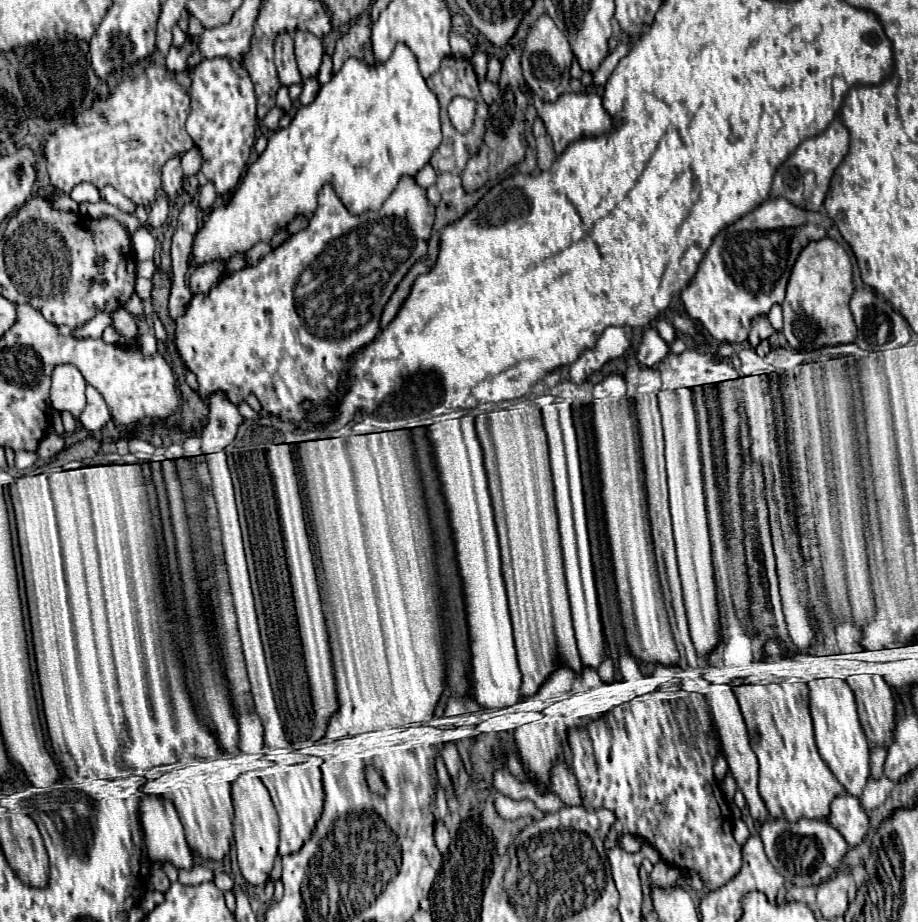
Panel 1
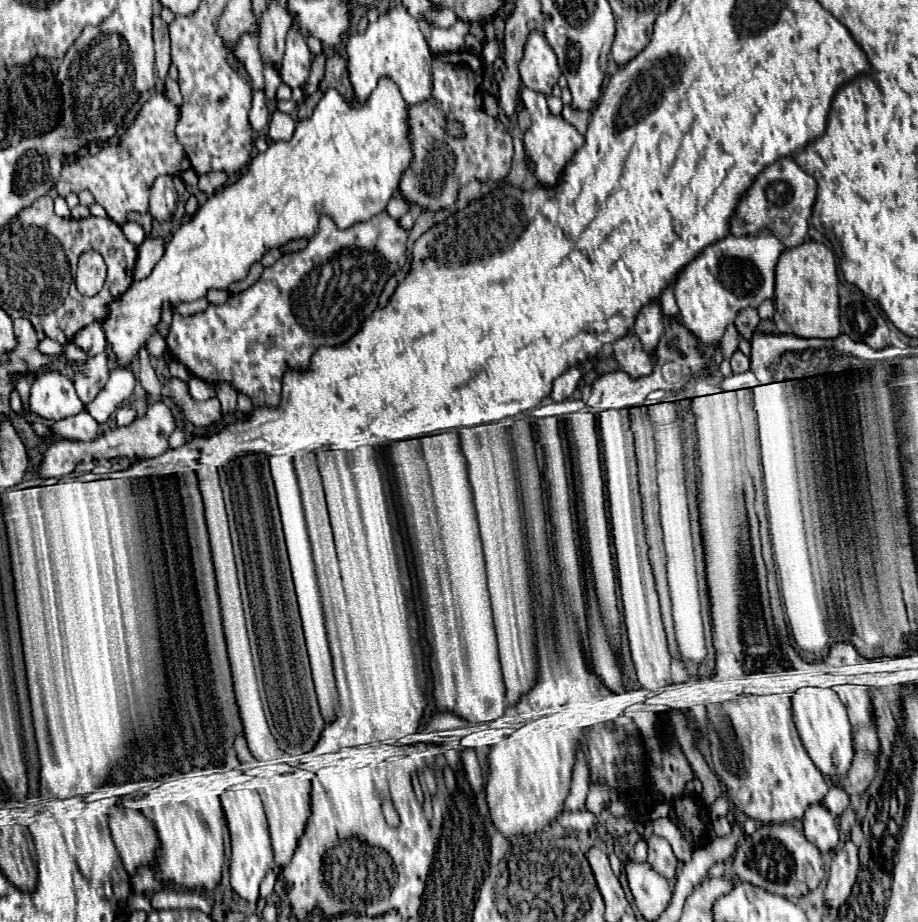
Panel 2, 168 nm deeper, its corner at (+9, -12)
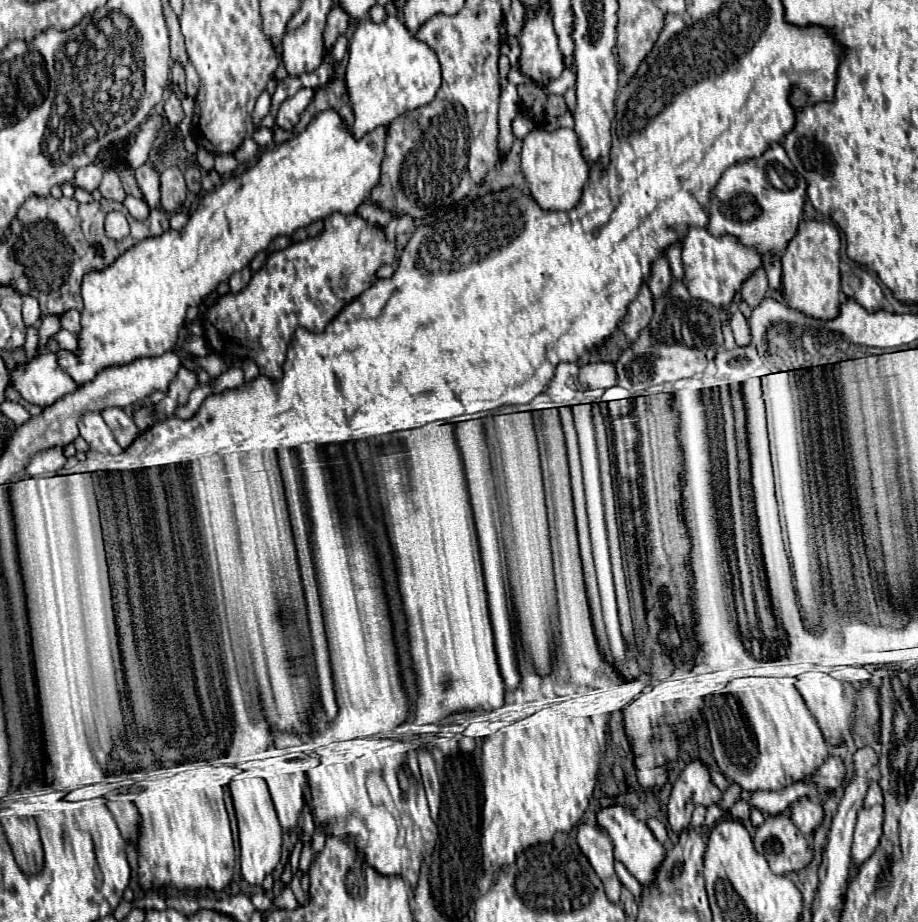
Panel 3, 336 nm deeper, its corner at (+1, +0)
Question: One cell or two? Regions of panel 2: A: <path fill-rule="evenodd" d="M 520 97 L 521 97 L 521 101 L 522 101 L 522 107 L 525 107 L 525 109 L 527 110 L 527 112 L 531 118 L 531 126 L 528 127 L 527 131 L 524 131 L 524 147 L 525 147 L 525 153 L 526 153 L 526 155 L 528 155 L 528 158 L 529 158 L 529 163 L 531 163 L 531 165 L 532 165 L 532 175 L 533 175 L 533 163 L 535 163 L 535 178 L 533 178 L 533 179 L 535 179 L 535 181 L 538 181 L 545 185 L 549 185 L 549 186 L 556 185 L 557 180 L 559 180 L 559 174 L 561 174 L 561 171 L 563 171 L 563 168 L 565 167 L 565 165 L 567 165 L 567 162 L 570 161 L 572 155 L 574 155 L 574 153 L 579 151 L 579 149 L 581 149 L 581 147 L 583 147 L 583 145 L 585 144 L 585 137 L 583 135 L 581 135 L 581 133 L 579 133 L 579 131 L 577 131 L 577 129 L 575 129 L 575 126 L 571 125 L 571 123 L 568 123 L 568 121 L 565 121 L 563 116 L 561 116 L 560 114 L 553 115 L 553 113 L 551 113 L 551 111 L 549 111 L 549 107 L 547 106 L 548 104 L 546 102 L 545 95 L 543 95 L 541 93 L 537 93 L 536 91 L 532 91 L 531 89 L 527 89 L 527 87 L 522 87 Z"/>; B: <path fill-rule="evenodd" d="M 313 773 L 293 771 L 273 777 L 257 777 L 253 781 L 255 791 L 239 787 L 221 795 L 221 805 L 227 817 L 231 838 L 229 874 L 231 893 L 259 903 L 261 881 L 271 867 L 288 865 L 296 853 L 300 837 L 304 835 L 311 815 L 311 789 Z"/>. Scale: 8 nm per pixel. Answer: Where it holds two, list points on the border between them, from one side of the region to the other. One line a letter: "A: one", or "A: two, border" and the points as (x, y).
A: one
B: two, border (255, 790), (266, 814), (274, 866)

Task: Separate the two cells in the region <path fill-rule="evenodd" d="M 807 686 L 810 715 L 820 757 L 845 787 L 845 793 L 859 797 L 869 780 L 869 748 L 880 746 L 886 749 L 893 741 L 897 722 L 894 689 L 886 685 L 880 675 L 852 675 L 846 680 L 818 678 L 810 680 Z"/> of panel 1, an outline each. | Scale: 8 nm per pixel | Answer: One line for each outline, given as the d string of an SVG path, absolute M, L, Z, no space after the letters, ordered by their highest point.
M852 675L846 678L854 694L859 721L870 746L891 745L897 719L893 690L880 675Z
M838 678L810 680L807 686L810 715L820 757L845 787L845 793L859 797L869 780L871 746L859 721L854 694L846 680Z

